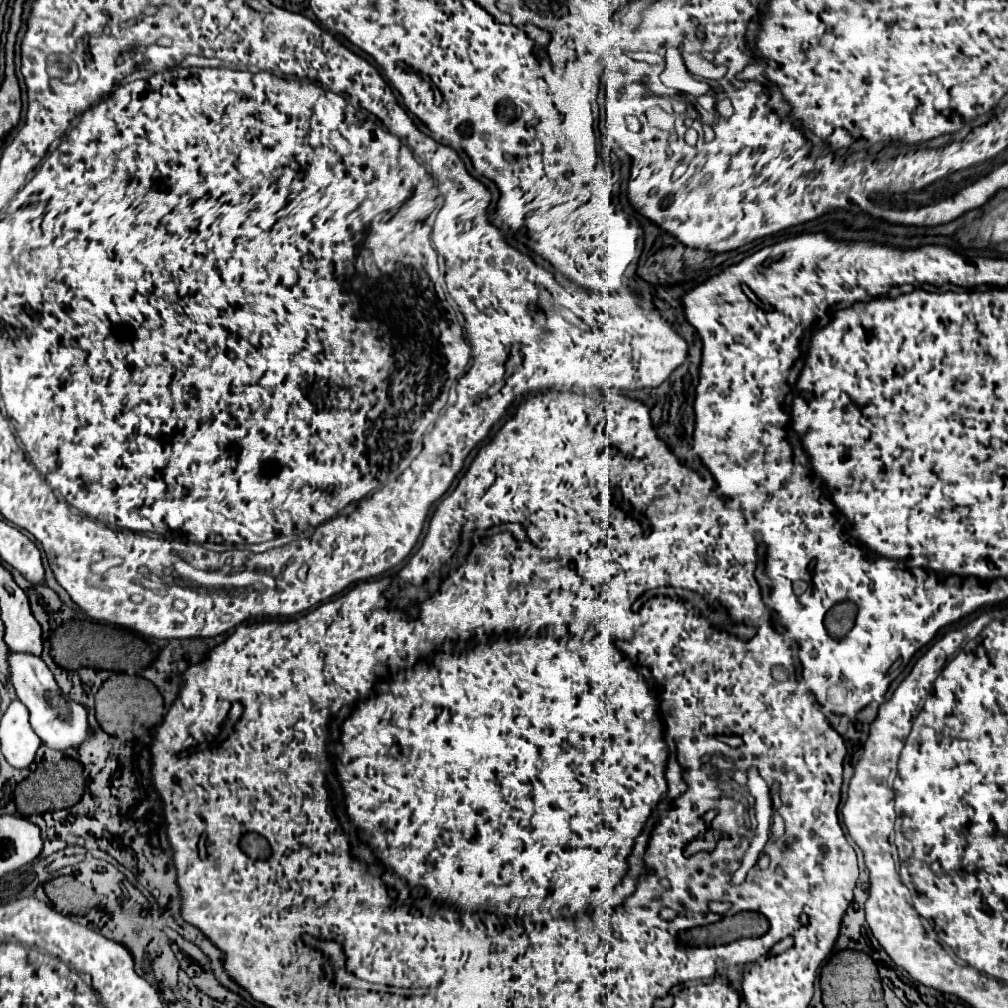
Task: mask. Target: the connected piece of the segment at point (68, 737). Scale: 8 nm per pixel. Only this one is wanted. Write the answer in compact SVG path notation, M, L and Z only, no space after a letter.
M10 652L8 662L10 662L10 680L16 688L16 696L30 710L30 724L34 732L40 736L40 740L50 750L58 750L64 754L68 750L78 750L90 736L86 708L62 694L62 690L54 682L52 672L48 670L42 658Z

